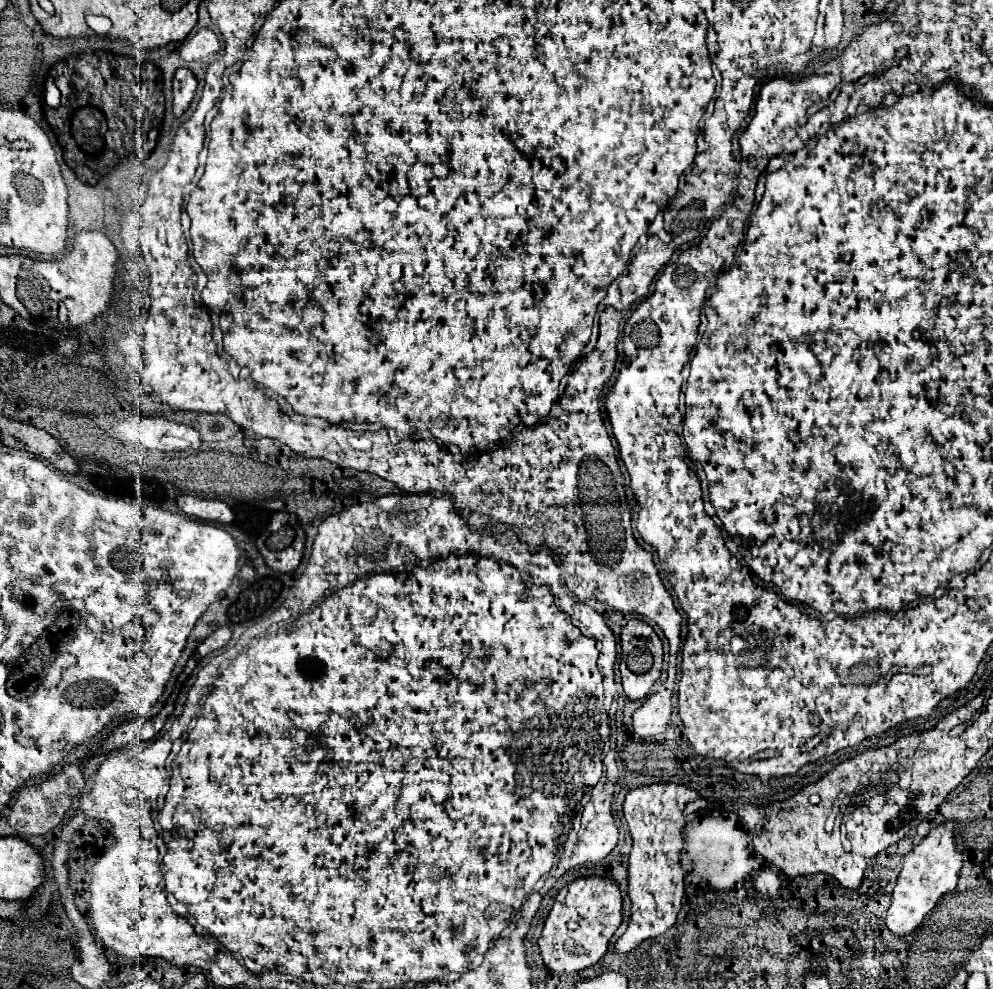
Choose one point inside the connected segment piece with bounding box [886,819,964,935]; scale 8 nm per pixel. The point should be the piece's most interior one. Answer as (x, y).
(931, 869)

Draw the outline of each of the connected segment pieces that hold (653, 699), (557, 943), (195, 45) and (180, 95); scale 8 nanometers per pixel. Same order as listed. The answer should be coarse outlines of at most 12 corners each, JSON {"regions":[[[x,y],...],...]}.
{"regions":[[[662,689],[634,711],[632,731],[654,737],[666,731],[672,691]],[[620,885],[560,889],[538,941],[546,967],[596,965],[622,923]],[[200,29],[180,43],[184,61],[200,61],[220,51],[218,35]],[[190,69],[174,75],[174,115],[188,109],[198,81]]]}

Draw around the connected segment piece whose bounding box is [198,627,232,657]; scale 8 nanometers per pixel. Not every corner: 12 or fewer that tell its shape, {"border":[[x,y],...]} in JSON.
{"border":[[218,627],[198,645],[200,657],[222,649],[232,637],[230,627]]}

